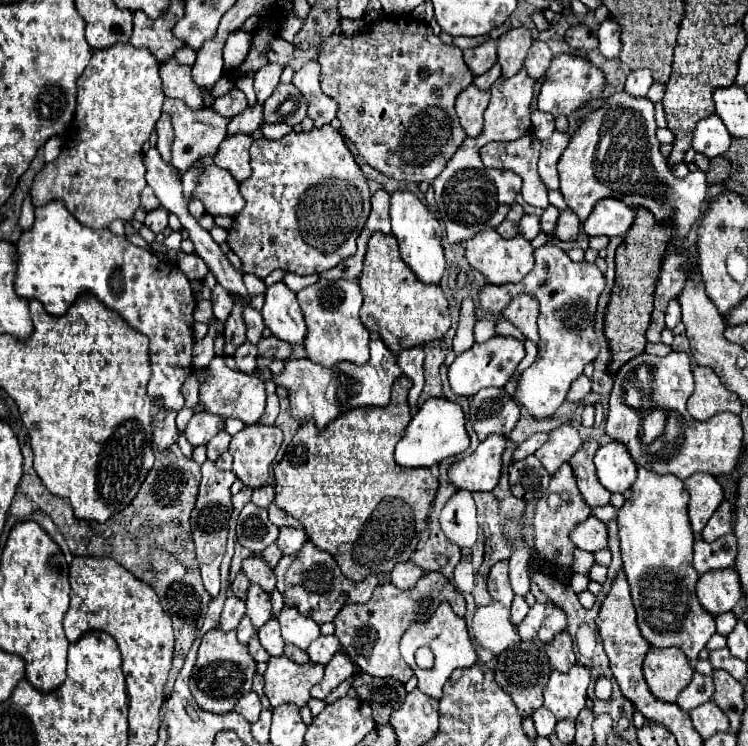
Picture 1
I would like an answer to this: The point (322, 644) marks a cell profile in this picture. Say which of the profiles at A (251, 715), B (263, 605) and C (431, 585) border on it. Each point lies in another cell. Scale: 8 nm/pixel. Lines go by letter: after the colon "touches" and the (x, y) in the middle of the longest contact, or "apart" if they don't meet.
A: apart
B: apart
C: touches (338, 640)

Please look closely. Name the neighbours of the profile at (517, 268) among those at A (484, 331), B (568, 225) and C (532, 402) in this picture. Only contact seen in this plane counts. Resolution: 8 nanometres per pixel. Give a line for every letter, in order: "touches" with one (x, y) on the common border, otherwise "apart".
A: apart
B: apart
C: touches (518, 281)

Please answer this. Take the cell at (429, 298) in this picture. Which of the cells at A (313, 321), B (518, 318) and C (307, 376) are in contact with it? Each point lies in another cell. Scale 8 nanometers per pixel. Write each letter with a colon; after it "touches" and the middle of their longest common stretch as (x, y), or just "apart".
A: touches (360, 309)
B: apart
C: touches (385, 344)

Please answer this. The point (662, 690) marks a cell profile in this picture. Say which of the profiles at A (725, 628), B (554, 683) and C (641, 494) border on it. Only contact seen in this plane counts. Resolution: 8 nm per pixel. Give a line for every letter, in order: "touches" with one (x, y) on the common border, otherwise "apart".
A: apart
B: apart
C: touches (675, 647)

